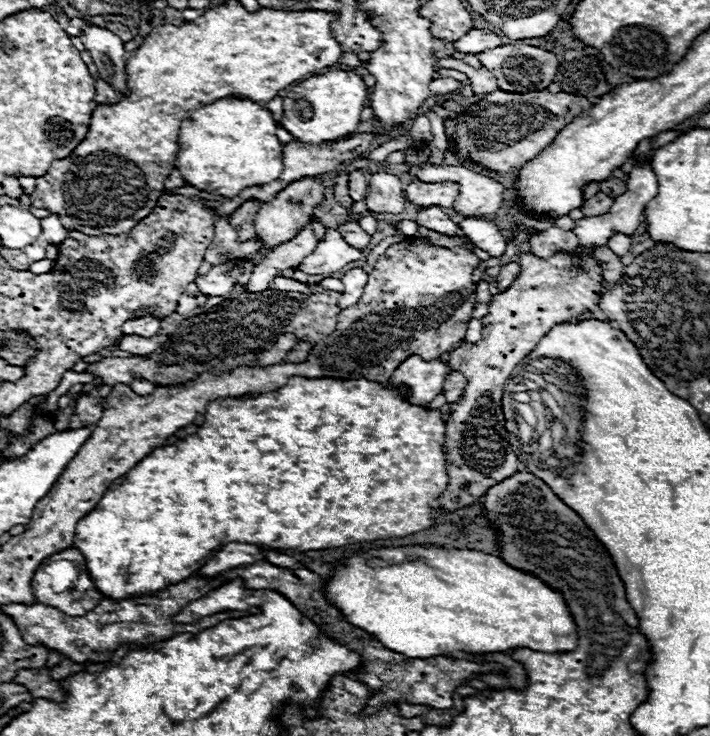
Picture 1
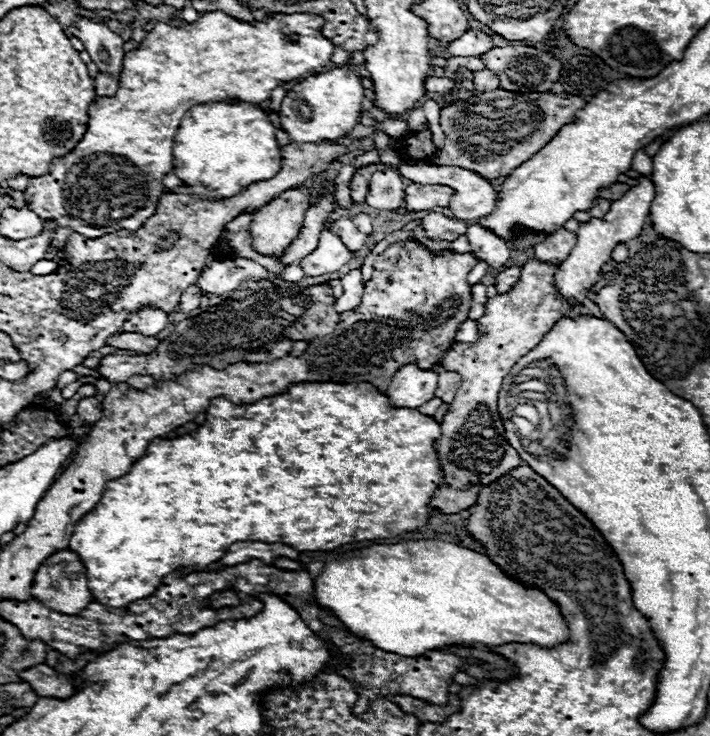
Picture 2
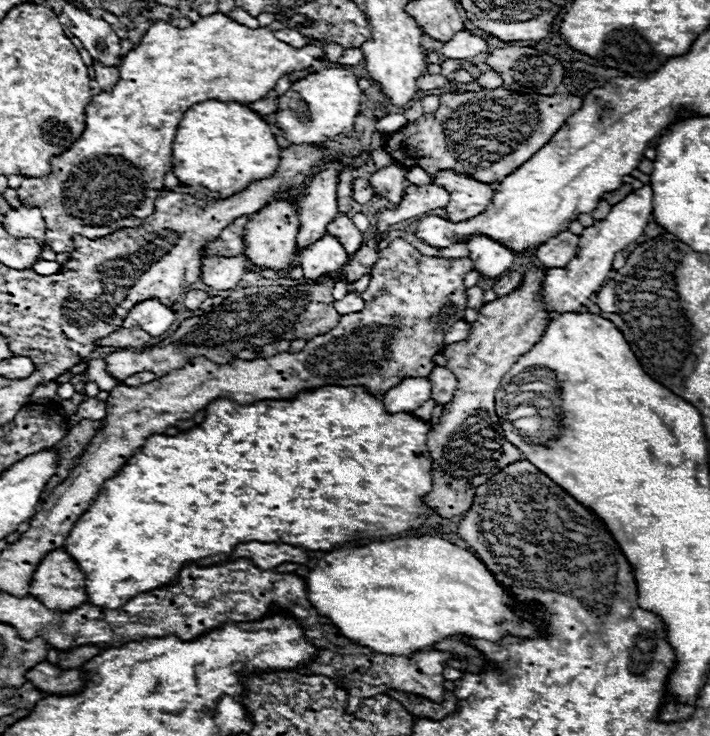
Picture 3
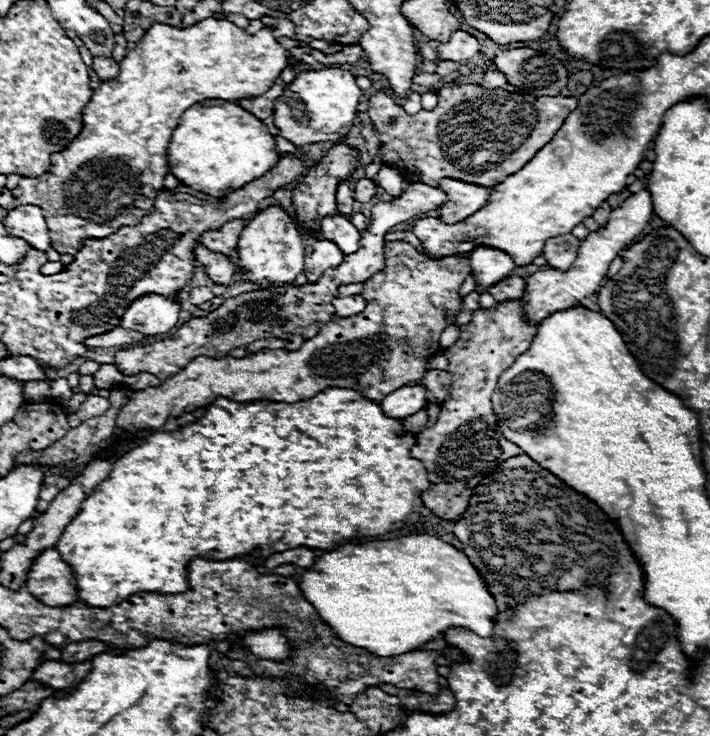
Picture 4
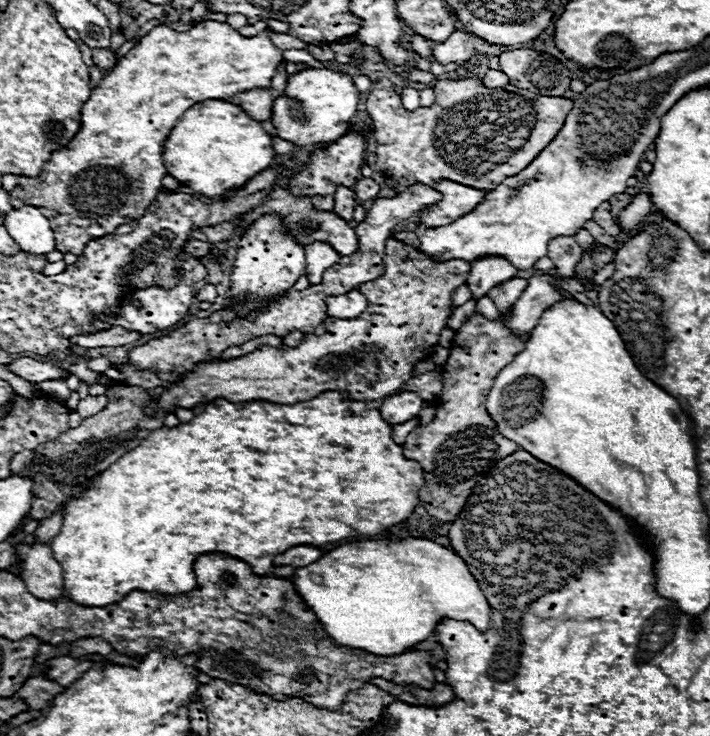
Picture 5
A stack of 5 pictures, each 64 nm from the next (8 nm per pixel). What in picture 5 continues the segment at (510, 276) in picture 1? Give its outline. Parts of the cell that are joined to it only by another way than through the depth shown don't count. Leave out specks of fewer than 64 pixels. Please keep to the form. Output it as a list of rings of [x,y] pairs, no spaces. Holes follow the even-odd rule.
[[[512,278],[512,280],[506,280],[506,282],[498,284],[496,288],[492,288],[488,292],[488,296],[494,300],[498,310],[502,312],[502,310],[510,308],[518,300],[518,296],[524,292],[524,288],[526,288],[524,278]]]

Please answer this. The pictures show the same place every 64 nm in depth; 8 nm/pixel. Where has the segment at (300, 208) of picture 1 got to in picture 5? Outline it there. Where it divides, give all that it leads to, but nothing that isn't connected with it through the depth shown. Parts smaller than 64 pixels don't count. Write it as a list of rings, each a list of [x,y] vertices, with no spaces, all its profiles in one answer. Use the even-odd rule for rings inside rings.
[[[266,214],[254,220],[236,242],[236,262],[230,276],[232,300],[230,302],[252,302],[254,298],[282,296],[294,282],[304,274],[304,246],[286,232],[286,224],[276,214]]]

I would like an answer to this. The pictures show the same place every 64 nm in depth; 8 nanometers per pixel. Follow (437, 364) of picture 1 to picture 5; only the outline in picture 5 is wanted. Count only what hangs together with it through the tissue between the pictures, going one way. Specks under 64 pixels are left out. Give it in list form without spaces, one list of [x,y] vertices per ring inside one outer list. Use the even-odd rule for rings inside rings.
[[[396,392],[382,400],[380,412],[386,422],[402,424],[402,422],[418,416],[422,406],[424,406],[424,400],[416,392]]]

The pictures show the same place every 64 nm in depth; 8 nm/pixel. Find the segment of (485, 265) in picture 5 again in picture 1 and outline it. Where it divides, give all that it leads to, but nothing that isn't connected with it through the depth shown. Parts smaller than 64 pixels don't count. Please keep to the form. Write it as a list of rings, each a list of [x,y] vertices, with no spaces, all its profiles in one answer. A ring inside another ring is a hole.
[[[468,216],[458,224],[464,232],[464,236],[468,236],[476,248],[486,250],[492,256],[502,256],[506,250],[506,240],[502,236],[502,230],[498,228],[494,218],[486,218],[486,216]]]

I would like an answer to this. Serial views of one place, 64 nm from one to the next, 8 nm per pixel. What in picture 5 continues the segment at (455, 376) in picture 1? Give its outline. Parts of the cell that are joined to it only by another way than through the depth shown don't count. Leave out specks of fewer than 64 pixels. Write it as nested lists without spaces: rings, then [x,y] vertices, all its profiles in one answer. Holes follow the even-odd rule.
[[[432,370],[426,374],[416,376],[414,380],[408,380],[400,390],[412,390],[418,392],[424,400],[436,400],[442,394],[444,382],[442,382],[442,370]]]

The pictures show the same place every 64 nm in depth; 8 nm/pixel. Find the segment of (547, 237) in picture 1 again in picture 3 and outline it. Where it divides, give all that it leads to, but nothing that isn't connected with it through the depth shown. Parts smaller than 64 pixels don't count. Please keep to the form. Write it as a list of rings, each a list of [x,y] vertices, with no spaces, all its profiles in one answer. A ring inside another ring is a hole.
[[[560,232],[558,236],[550,238],[548,242],[540,244],[536,250],[536,258],[546,266],[546,268],[560,268],[574,258],[578,246],[578,236],[572,232]]]

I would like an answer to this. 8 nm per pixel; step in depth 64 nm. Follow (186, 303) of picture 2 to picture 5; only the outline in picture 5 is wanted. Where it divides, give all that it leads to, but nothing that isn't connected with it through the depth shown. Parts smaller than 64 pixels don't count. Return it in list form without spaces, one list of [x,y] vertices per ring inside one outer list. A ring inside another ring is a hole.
[[[206,284],[196,292],[196,302],[214,302],[216,296],[216,288],[212,284]]]

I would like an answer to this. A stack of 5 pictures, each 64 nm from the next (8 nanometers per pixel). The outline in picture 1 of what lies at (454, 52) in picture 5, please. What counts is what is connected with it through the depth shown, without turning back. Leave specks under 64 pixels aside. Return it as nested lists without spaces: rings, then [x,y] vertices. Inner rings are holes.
[[[472,28],[466,36],[462,36],[458,42],[454,42],[454,50],[466,52],[466,54],[468,52],[478,54],[478,52],[496,48],[500,44],[502,44],[502,38],[498,34],[494,34],[492,30],[476,30],[476,28]]]

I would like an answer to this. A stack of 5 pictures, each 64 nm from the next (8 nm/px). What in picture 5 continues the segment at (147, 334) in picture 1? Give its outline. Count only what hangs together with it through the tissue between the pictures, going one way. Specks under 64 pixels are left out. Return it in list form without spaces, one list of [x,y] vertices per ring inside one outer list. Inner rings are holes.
[[[182,252],[182,266],[184,266],[184,272],[180,276],[180,284],[174,286],[172,290],[146,288],[146,290],[132,292],[132,296],[122,302],[116,324],[126,328],[126,330],[140,332],[140,334],[154,334],[154,332],[160,332],[160,330],[172,330],[176,326],[176,322],[180,322],[186,316],[188,306],[194,302],[196,292],[194,292],[192,284],[206,276],[206,268],[202,266],[202,262],[198,258],[186,254],[186,252]]]

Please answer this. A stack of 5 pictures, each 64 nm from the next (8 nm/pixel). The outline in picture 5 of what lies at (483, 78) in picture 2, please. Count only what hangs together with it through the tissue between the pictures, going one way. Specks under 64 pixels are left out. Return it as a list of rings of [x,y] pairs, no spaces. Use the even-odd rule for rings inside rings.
[[[488,70],[488,76],[482,80],[486,88],[504,88],[508,82],[510,82],[508,76],[500,70]]]

